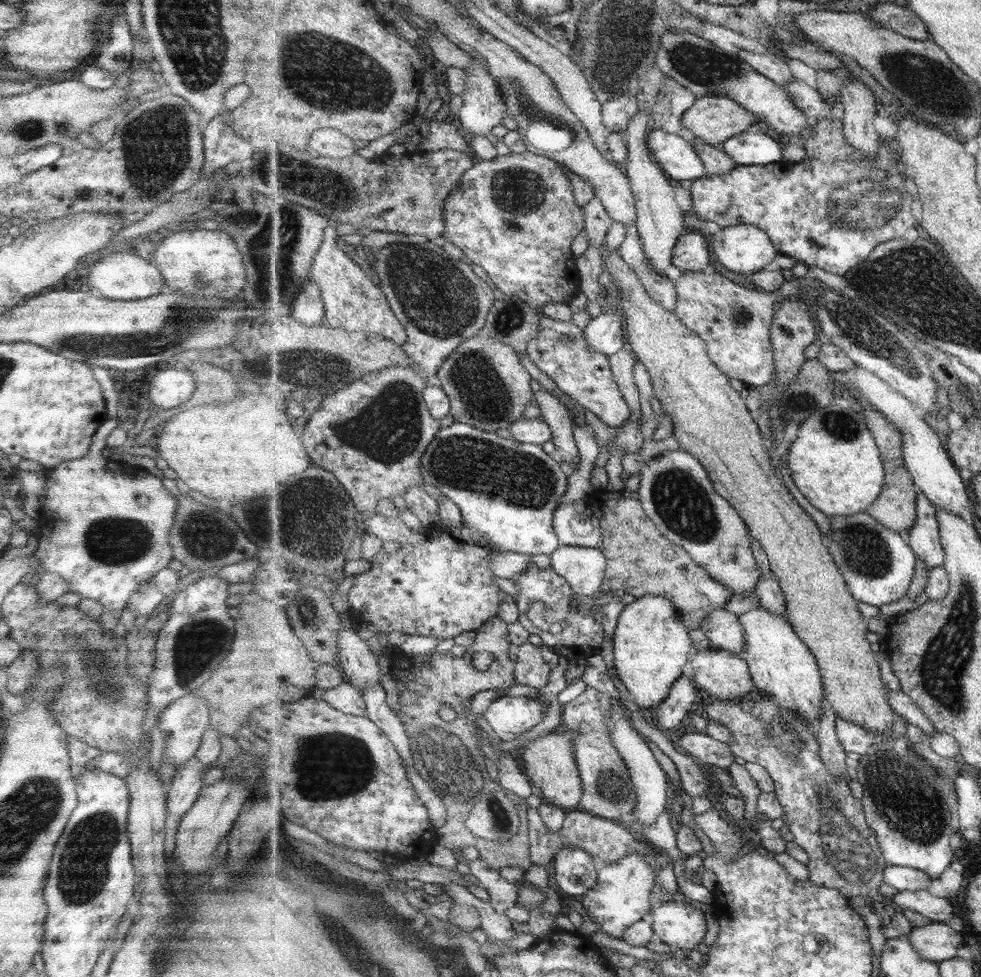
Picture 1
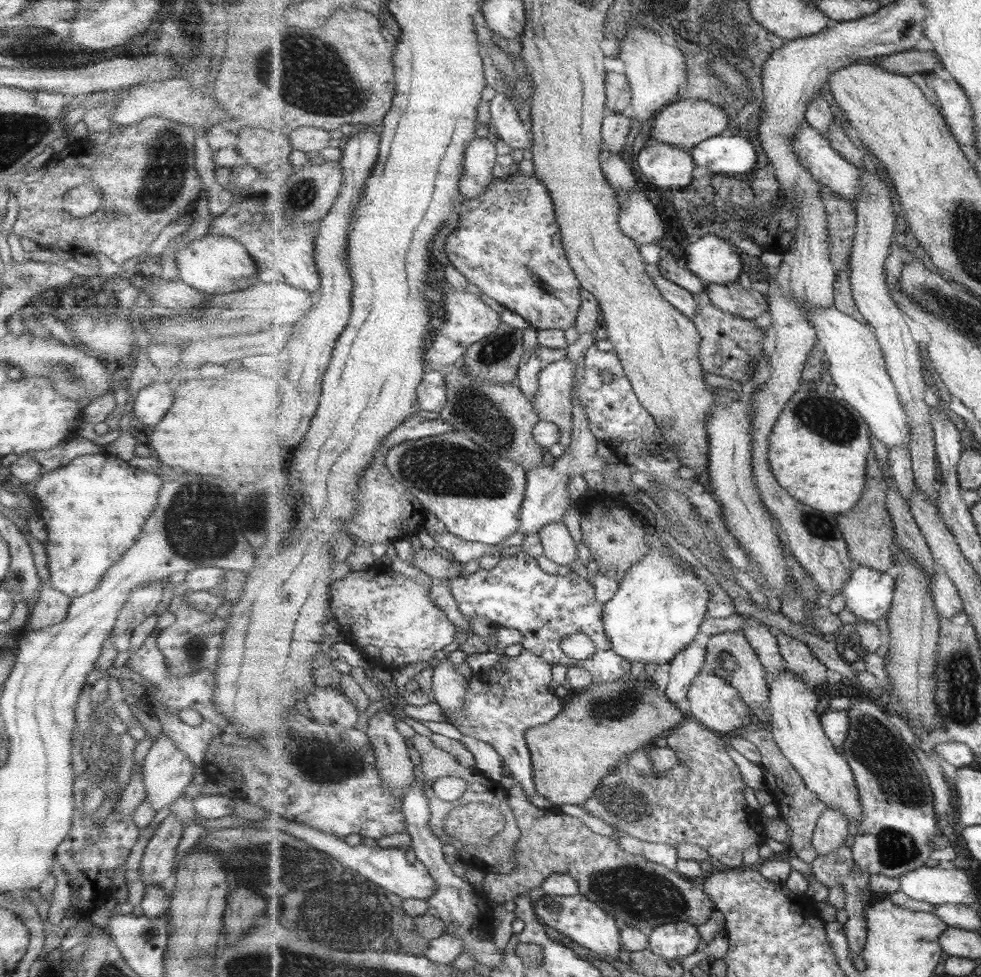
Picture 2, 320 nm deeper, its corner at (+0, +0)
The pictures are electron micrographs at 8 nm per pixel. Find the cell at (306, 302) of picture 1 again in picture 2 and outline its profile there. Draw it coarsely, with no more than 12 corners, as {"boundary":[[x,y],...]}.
{"boundary":[[275,189],[215,216],[256,277],[313,294],[319,222],[291,224]]}

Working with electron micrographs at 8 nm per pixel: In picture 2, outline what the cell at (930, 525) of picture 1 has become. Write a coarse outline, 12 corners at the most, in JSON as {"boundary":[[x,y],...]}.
{"boundary":[[890,448],[888,465],[910,504],[917,487],[910,449]]}

